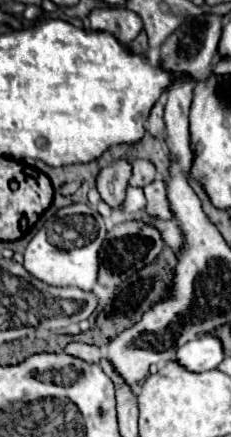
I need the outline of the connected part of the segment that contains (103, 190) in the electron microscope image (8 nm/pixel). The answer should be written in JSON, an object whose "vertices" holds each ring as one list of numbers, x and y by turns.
{"vertices":[[125,160,103,168,101,174,97,176,97,190,103,198,103,202,107,202,111,206,111,210,123,212,129,176,131,176,131,166]]}

